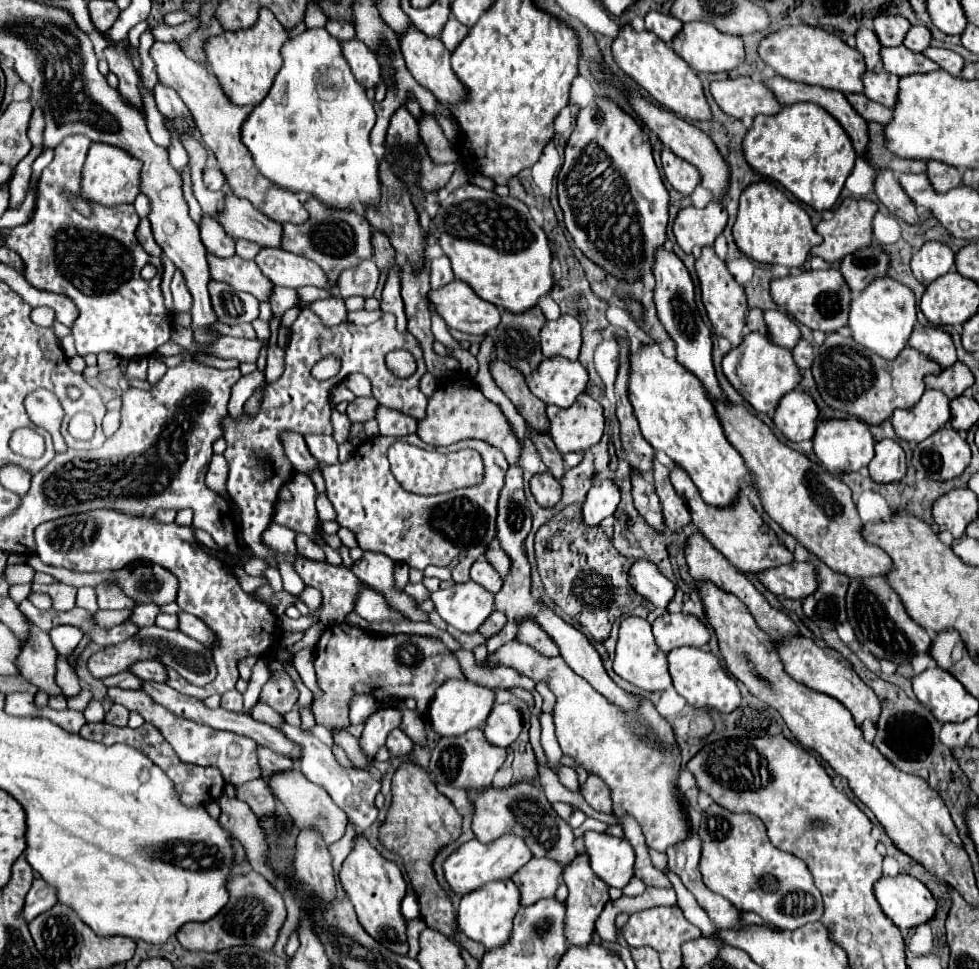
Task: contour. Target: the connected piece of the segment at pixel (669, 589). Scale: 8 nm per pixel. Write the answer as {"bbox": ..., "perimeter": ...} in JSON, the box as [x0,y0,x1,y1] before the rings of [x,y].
{"bbox":[629,561,675,611],"perimeter":[[[635,561],[629,569],[629,583],[631,587],[643,595],[647,601],[653,603],[653,607],[667,611],[667,605],[675,597],[673,583],[659,573],[655,563],[651,561]]]}

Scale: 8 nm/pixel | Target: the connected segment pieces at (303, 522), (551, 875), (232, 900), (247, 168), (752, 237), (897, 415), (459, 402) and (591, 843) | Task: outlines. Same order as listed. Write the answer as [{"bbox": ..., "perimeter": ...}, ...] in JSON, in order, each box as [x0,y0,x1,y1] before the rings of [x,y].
[{"bbox":[272,473,317,539],"perimeter":[[[295,473],[287,483],[287,487],[293,493],[293,499],[289,503],[277,503],[272,520],[279,525],[291,527],[297,533],[305,533],[313,539],[315,519],[317,519],[317,509],[315,509],[317,493],[313,481],[301,473]]]},{"bbox":[511,859,561,905],"perimeter":[[[535,859],[519,869],[511,879],[521,893],[521,905],[533,905],[539,899],[553,897],[557,891],[557,877],[561,873],[561,865],[549,859]]]},{"bbox":[177,871,285,951],"perimeter":[[[255,871],[245,875],[229,875],[227,881],[229,903],[213,921],[189,923],[177,931],[177,939],[185,949],[191,951],[219,951],[233,945],[253,945],[257,949],[269,951],[275,945],[277,933],[285,921],[285,905],[283,897],[277,889],[273,889],[265,877]]]},{"bbox":[149,41,309,225],"perimeter":[[[155,41],[149,49],[149,55],[155,61],[155,73],[157,73],[159,83],[175,89],[179,93],[179,97],[183,99],[183,103],[193,113],[195,123],[201,129],[203,143],[215,153],[219,167],[221,167],[233,195],[245,197],[247,201],[251,201],[253,207],[261,209],[261,213],[265,213],[269,219],[277,221],[277,223],[295,223],[295,225],[305,223],[307,211],[303,209],[303,203],[309,199],[309,195],[285,191],[285,189],[273,185],[267,177],[263,177],[255,169],[251,153],[241,143],[241,125],[253,107],[251,105],[231,105],[229,99],[223,95],[223,91],[217,83],[217,77],[213,73],[209,73],[209,69],[205,65],[191,61],[177,43]]]},{"bbox":[733,181,823,267],"perimeter":[[[757,181],[741,193],[737,221],[733,225],[733,237],[737,247],[751,259],[769,265],[803,267],[809,249],[823,239],[811,225],[809,215],[799,203],[793,203],[769,181]]]},{"bbox":[891,389,950,443],"perimeter":[[[927,389],[917,405],[913,405],[911,409],[897,409],[891,417],[891,423],[893,423],[893,429],[895,429],[899,439],[919,443],[919,441],[927,439],[929,435],[933,435],[935,431],[939,431],[941,427],[945,427],[950,419],[950,400],[941,391],[929,391]]]},{"bbox":[417,377,521,463],"perimeter":[[[457,377],[453,381],[443,381],[443,385],[429,397],[427,405],[427,417],[419,421],[419,431],[417,435],[421,441],[427,445],[439,447],[439,445],[451,445],[461,439],[481,439],[487,441],[489,445],[495,445],[503,451],[509,463],[517,463],[521,455],[521,441],[513,433],[511,423],[503,415],[501,407],[489,401],[479,387],[465,377]]]},{"bbox":[583,831,635,889],"perimeter":[[[585,831],[583,843],[593,873],[609,887],[623,889],[633,877],[635,853],[629,841],[607,833]]]}]

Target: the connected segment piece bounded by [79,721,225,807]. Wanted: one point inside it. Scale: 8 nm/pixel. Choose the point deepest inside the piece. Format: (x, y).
(195, 785)

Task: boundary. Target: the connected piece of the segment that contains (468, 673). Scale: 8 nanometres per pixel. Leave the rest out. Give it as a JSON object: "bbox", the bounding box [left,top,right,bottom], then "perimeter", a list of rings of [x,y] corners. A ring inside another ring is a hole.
{"bbox":[455,649,535,691],"perimeter":[[[459,649],[459,651],[455,651],[455,657],[457,657],[457,661],[463,669],[463,675],[473,683],[485,685],[489,689],[499,689],[499,687],[503,687],[503,689],[523,687],[527,691],[535,689],[535,683],[529,677],[519,675],[511,667],[503,667],[503,665],[499,665],[499,667],[481,667],[481,665],[477,665],[471,651]]]}

